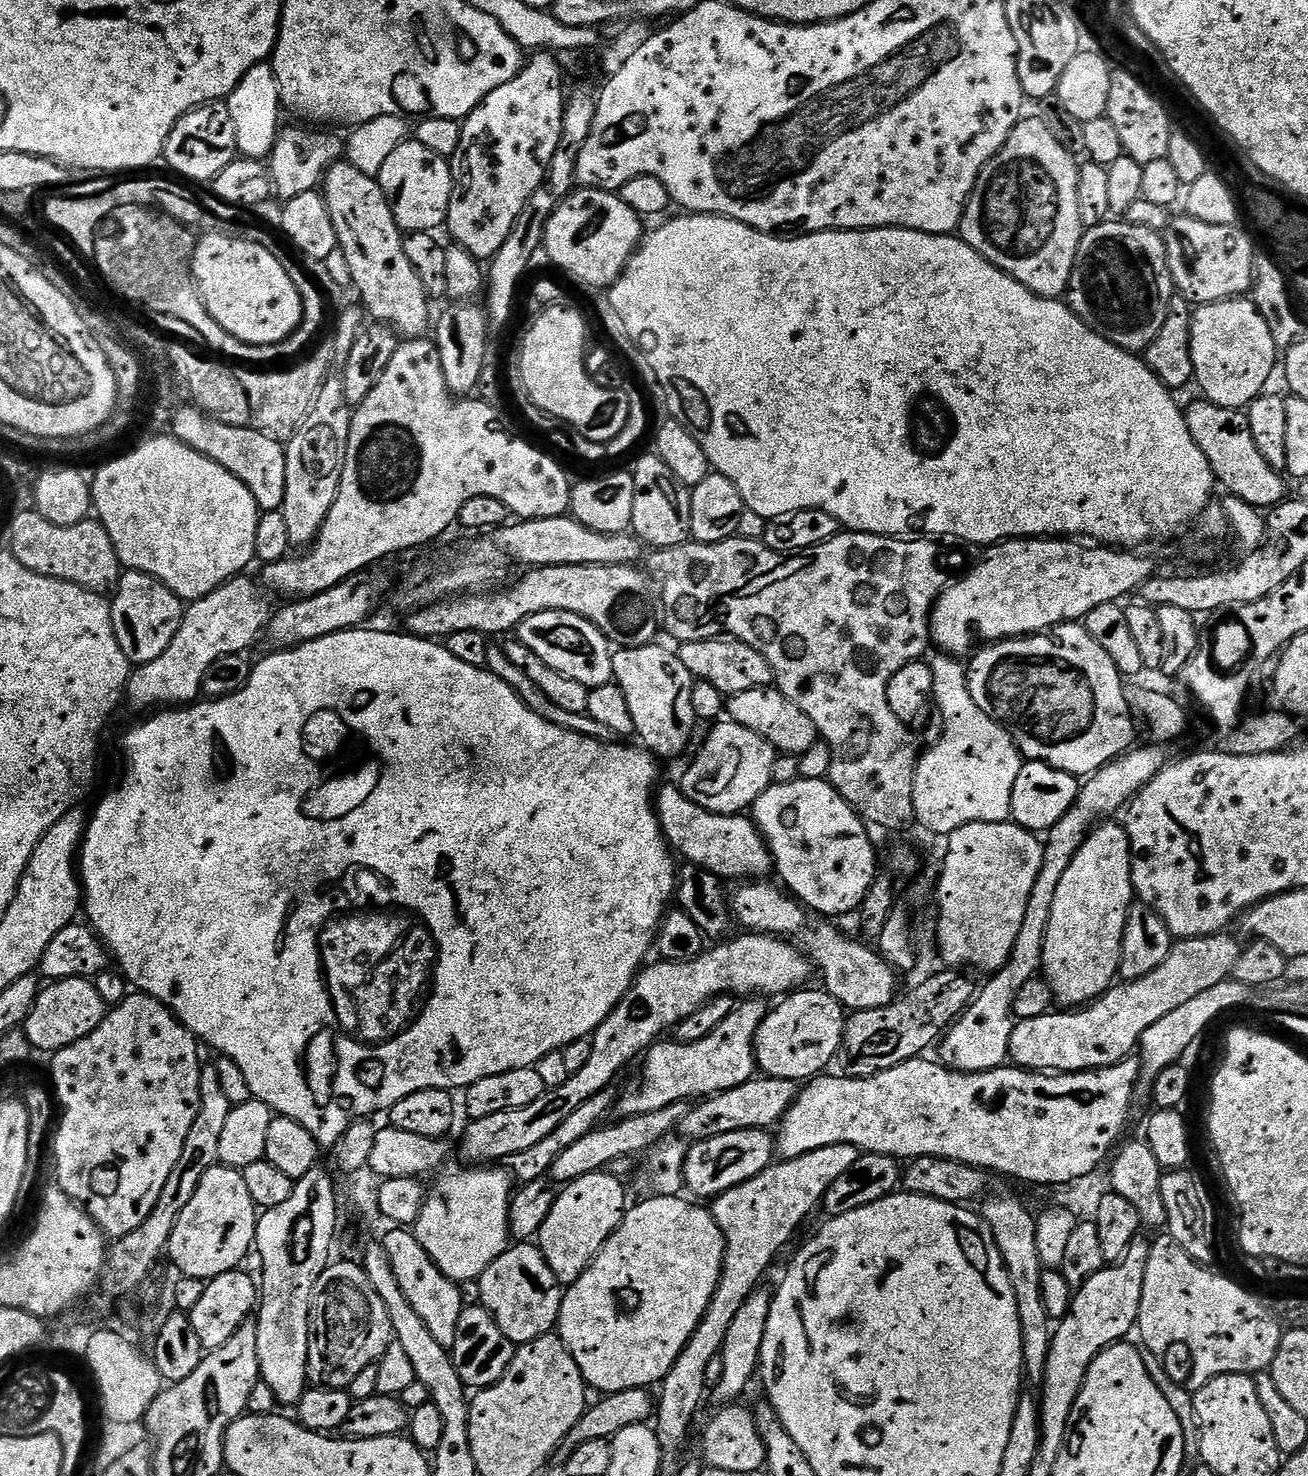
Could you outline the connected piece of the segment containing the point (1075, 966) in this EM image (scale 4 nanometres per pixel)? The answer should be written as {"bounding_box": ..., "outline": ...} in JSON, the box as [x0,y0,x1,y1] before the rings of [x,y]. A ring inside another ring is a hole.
{"bounding_box":[1042,822,1134,1010],"outline":[[[1100,822],[1085,836],[1074,862],[1062,874],[1058,891],[1054,893],[1054,906],[1050,906],[1050,922],[1042,946],[1042,976],[1053,1001],[1061,1009],[1075,1010],[1098,999],[1117,983],[1122,954],[1122,934],[1126,930],[1128,909],[1134,903],[1132,891],[1132,847],[1123,823]]]}

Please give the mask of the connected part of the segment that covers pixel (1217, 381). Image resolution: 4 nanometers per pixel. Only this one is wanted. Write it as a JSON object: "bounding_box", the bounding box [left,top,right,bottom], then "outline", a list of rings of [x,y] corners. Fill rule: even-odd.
{"bounding_box":[1190,298,1278,409],"outline":[[[1233,298],[1201,304],[1193,311],[1190,330],[1190,354],[1194,362],[1194,384],[1200,387],[1203,399],[1223,408],[1247,409],[1265,391],[1272,371],[1278,368],[1278,349],[1273,335],[1252,298]]]}

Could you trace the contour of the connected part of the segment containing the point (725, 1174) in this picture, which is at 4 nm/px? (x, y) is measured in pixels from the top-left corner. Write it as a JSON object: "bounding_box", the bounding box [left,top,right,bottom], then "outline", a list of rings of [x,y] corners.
{"bounding_box":[684,1128,774,1198],"outline":[[[755,1128],[722,1134],[709,1140],[697,1140],[685,1154],[684,1185],[693,1197],[715,1198],[726,1190],[762,1174],[774,1162],[774,1136],[771,1131]]]}

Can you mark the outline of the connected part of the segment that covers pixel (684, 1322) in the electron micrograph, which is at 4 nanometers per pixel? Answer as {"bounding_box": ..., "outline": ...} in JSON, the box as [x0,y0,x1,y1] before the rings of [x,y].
{"bounding_box":[558,1195,724,1394],"outline":[[[679,1195],[650,1197],[641,1199],[640,1204],[633,1203],[625,1212],[624,1220],[616,1233],[604,1243],[602,1250],[592,1259],[592,1265],[576,1279],[576,1283],[567,1285],[563,1293],[558,1321],[560,1341],[570,1350],[574,1362],[578,1362],[578,1370],[584,1375],[585,1385],[596,1387],[603,1394],[659,1385],[660,1381],[666,1378],[670,1366],[674,1366],[674,1362],[682,1354],[686,1342],[690,1342],[696,1327],[702,1322],[710,1306],[710,1298],[714,1298],[714,1290],[718,1286],[724,1265],[724,1235],[707,1207],[699,1208],[698,1205],[691,1204],[696,1203],[691,1199],[682,1199]]]}

